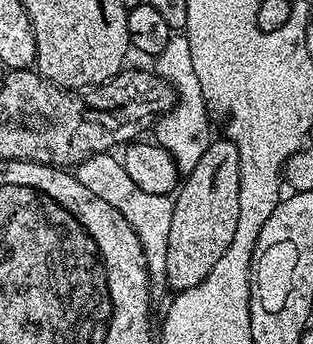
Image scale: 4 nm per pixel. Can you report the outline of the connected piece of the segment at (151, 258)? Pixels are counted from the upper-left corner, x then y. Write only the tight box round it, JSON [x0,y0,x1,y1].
[73,152,174,301]

